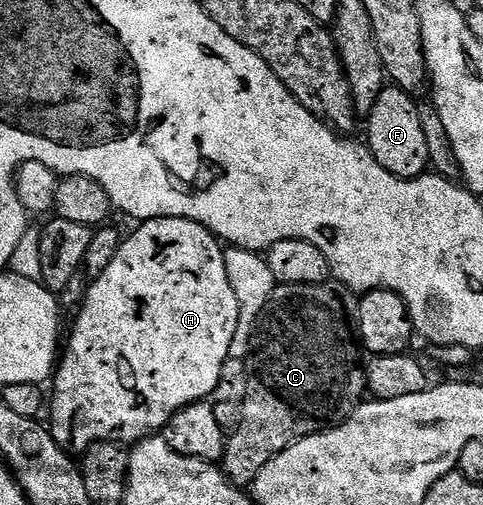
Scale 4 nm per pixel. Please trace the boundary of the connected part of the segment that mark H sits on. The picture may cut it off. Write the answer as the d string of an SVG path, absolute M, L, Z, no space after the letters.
M152 218L141 223L142 226L135 234L130 234L121 239L116 256L112 260L112 264L108 264L108 268L104 268L104 272L99 278L93 279L89 283L86 296L82 300L80 309L77 311L78 319L74 322L74 331L70 334L70 339L65 339L64 349L60 354L60 361L57 363L56 369L52 375L52 387L54 386L54 395L51 393L48 398L48 418L50 414L50 422L48 421L48 429L50 435L56 440L56 444L60 444L60 448L64 448L68 452L85 452L91 450L98 442L116 442L119 444L137 444L143 442L145 438L155 437L159 432L165 431L168 420L172 420L172 416L176 416L176 412L180 412L186 406L191 406L194 402L201 402L209 399L213 395L216 384L220 384L220 372L222 366L230 359L230 349L232 348L232 340L236 336L236 328L240 320L240 304L236 300L236 292L232 292L232 284L228 284L228 268L226 267L226 250L220 239L213 234L208 228L204 228L198 222L193 222L187 218Z

